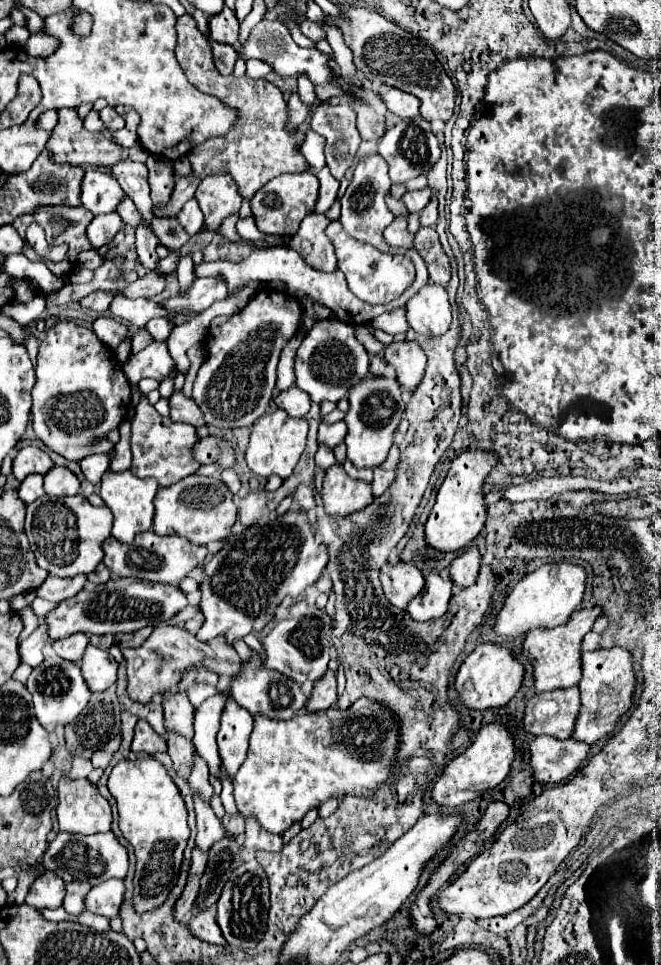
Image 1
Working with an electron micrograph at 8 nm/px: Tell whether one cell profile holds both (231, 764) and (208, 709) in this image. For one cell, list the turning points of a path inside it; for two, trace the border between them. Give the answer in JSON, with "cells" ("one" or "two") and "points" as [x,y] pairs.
{"cells":"two","points":[[221,767],[222,761],[221,756],[219,755],[218,743],[216,742],[216,738],[220,729],[220,718],[222,713],[224,695]]}

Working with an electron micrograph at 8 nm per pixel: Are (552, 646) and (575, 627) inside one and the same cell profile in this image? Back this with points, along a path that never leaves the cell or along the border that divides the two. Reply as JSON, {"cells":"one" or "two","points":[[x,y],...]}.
{"cells":"one","points":[[562,634]]}

